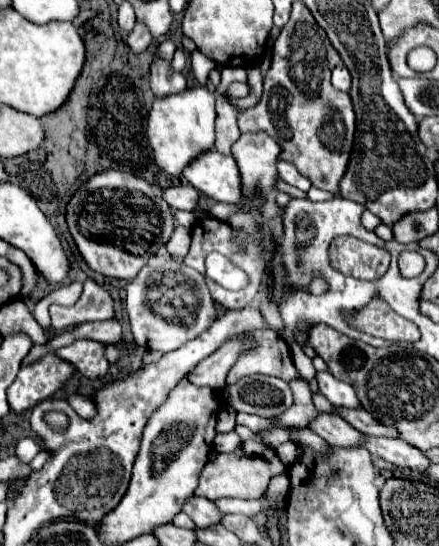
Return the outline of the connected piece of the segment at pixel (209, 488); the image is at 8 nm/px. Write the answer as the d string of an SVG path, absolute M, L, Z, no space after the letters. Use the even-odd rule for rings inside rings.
M265 443L265 457L259 455L229 455L229 453L221 453L219 457L215 457L215 461L209 461L201 473L199 479L199 487L195 489L195 495L199 497L207 497L211 501L219 499L219 497L237 497L237 499L259 499L265 491L267 485L271 481L271 477L281 475L287 471L287 467L277 461L275 451Z

